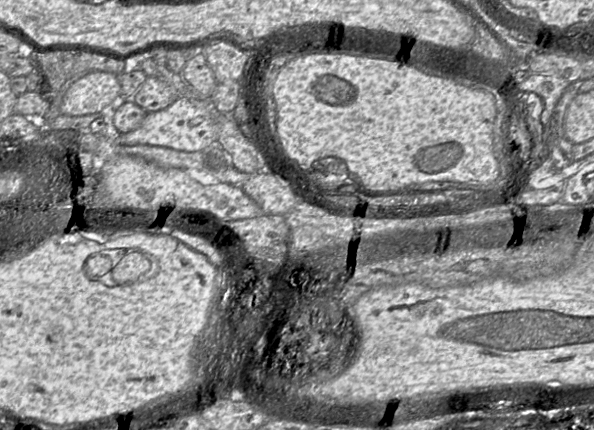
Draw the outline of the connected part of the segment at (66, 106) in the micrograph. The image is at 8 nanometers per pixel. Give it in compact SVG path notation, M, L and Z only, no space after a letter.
M92 71L68 88L61 100L61 113L72 117L99 113L120 94L119 75Z

